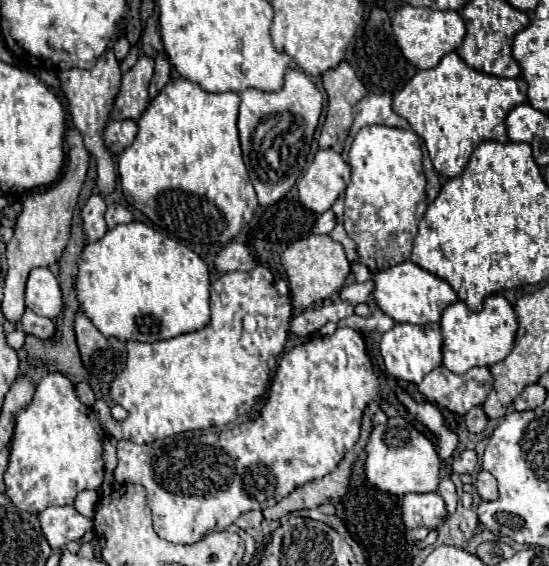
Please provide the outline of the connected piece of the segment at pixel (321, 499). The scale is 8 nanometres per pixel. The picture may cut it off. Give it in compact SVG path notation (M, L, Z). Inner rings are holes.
M363 416L363 422L361 422L361 438L355 444L355 448L345 454L345 458L339 462L339 466L333 472L329 472L327 476L323 476L323 478L311 480L305 486L295 488L289 496L285 496L273 508L265 508L263 510L265 520L269 520L269 522L271 520L279 520L279 518L283 518L289 512L303 510L303 508L317 508L319 504L325 504L325 502L329 502L333 498L343 496L347 492L347 486L349 486L351 466L353 466L357 454L365 448L365 440L367 440L367 436L371 432L371 426L373 426L371 424L371 418L369 416Z

